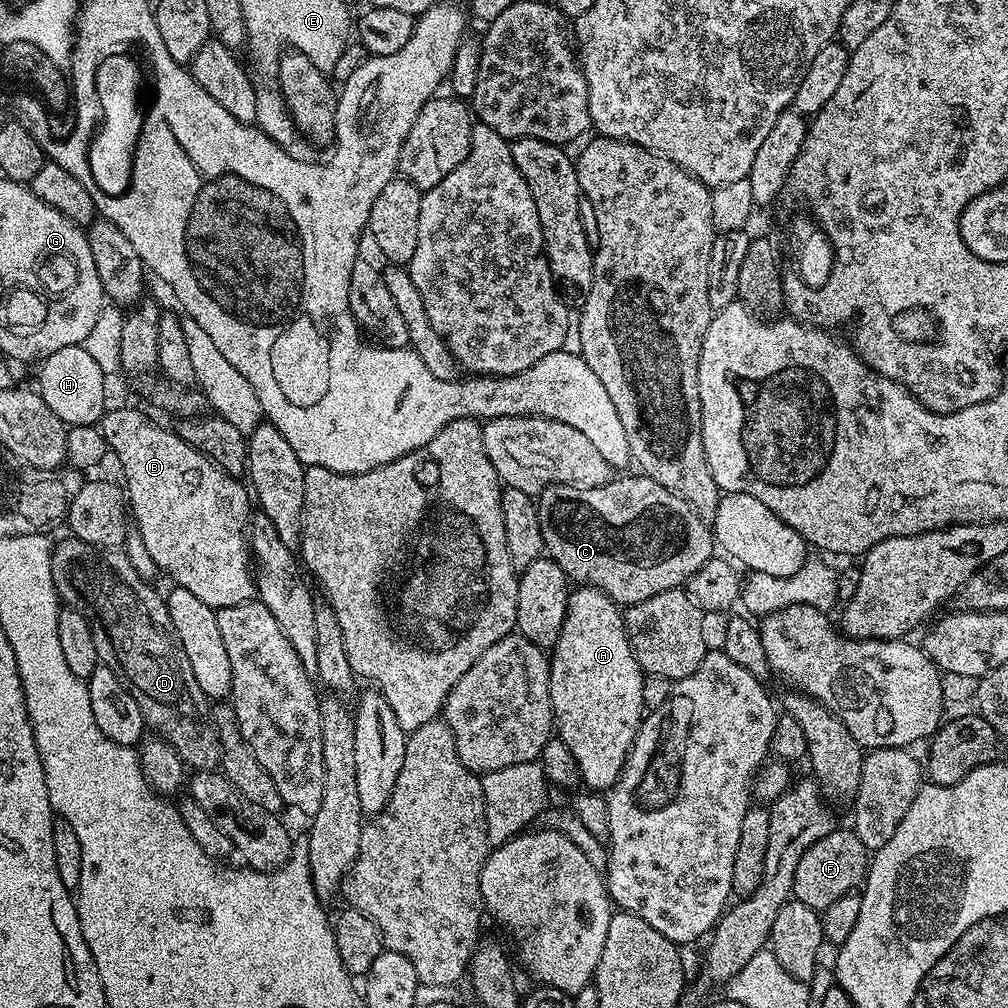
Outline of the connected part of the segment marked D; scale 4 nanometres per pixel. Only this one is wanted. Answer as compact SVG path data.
M67 538L55 545L52 550L52 573L56 594L67 607L78 610L90 622L94 634L94 646L98 650L101 665L114 674L134 694L134 702L144 715L144 723L152 728L159 739L165 740L179 755L189 769L211 772L220 767L220 739L216 728L210 723L210 701L202 694L198 686L198 678L194 678L194 670L190 670L190 658L186 658L186 650L182 650L182 642L178 642L178 634L174 630L174 622L170 622L168 606L163 595L160 596L130 566L128 553L114 548L95 548L90 542L82 542L75 538Z

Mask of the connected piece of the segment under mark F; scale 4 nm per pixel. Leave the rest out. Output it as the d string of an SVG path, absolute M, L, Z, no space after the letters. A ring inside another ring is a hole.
M837 827L835 832L826 834L826 838L818 838L806 854L802 854L802 862L798 862L798 870L794 870L793 897L806 906L823 910L834 906L838 898L851 896L863 885L870 863L870 853L866 846L856 837L855 831L847 827Z

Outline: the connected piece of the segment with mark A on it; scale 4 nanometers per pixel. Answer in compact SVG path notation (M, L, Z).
M580 586L568 597L568 613L562 622L562 634L550 649L550 702L558 739L570 746L578 762L583 787L588 790L610 790L620 777L628 751L646 715L642 688L645 673L634 658L634 650L624 629L624 612L602 590Z

